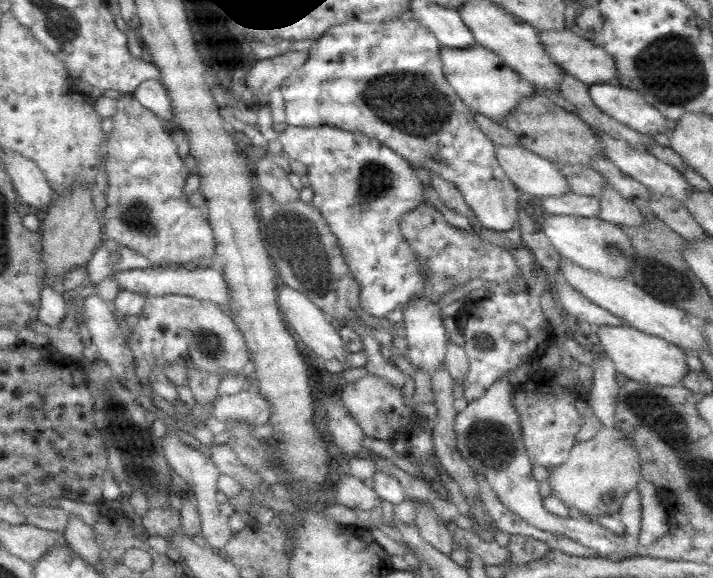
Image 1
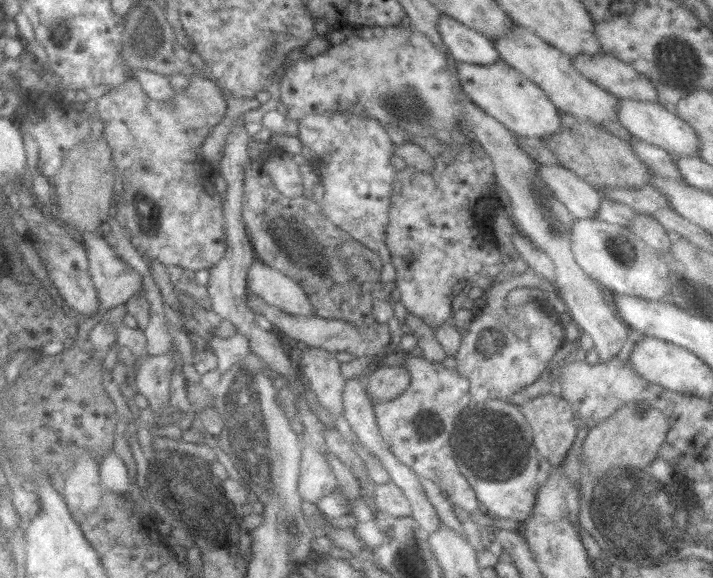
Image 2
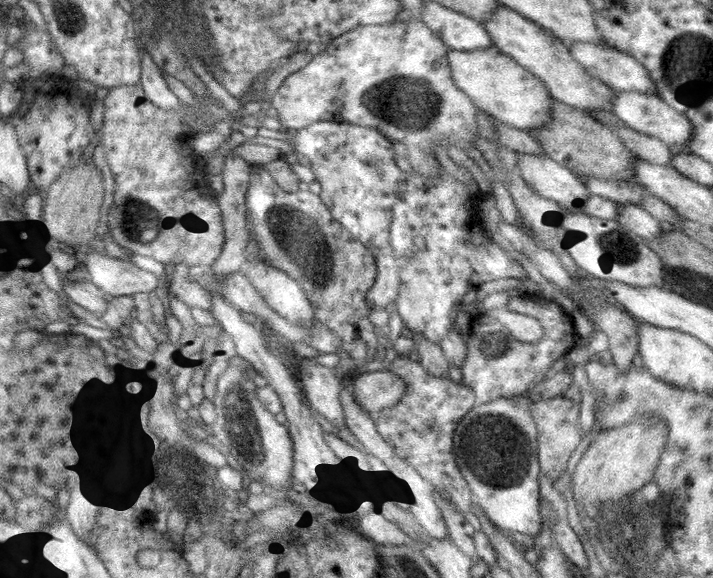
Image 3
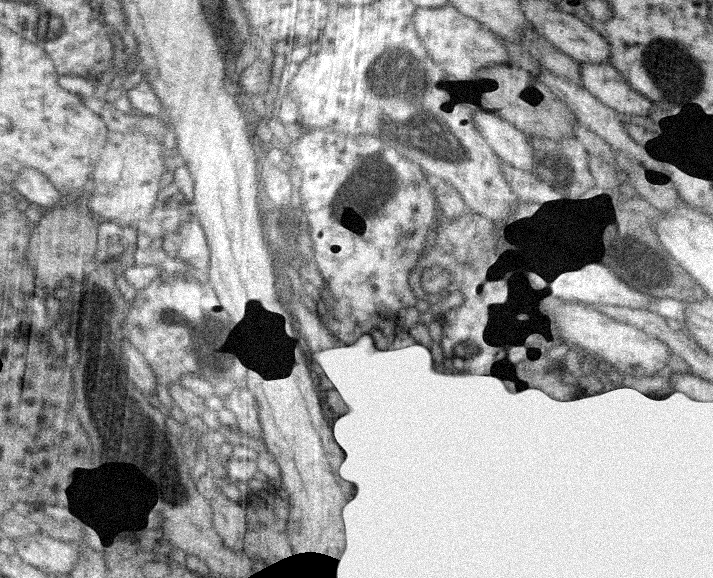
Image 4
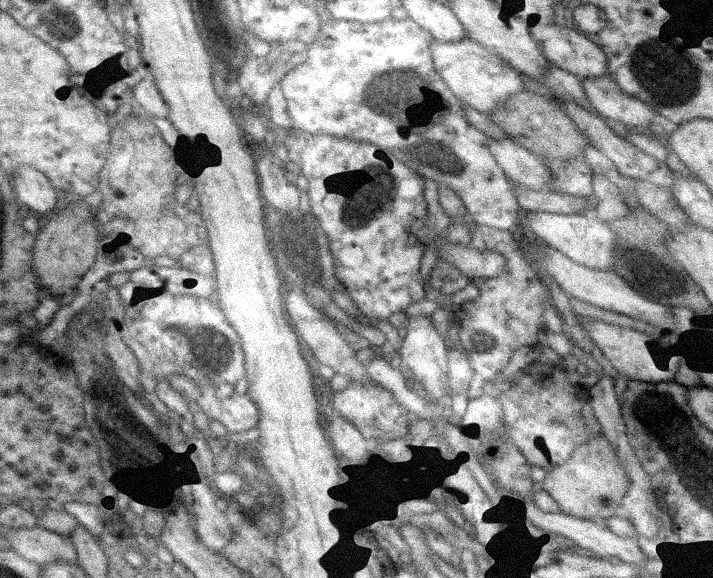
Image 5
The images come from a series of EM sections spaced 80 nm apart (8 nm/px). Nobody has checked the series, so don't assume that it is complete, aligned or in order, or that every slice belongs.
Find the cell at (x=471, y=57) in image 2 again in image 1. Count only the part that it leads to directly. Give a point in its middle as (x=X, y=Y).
(x=445, y=24)

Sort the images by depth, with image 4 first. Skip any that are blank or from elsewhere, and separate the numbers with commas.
4, 5, 1, 3, 2

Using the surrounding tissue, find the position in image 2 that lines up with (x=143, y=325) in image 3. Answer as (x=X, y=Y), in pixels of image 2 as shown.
(x=141, y=335)

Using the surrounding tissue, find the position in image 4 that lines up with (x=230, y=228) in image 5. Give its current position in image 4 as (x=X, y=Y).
(x=223, y=214)

